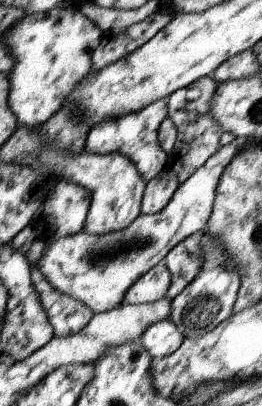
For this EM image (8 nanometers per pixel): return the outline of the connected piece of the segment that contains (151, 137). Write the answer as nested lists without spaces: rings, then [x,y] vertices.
[[[162,98],[162,100],[148,104],[146,108],[138,110],[138,112],[104,118],[104,121],[98,122],[89,129],[84,147],[88,152],[94,152],[94,154],[120,152],[120,154],[128,156],[134,162],[136,170],[142,174],[144,182],[150,182],[167,167],[167,153],[158,142],[158,130],[167,117],[167,106],[167,98]]]

